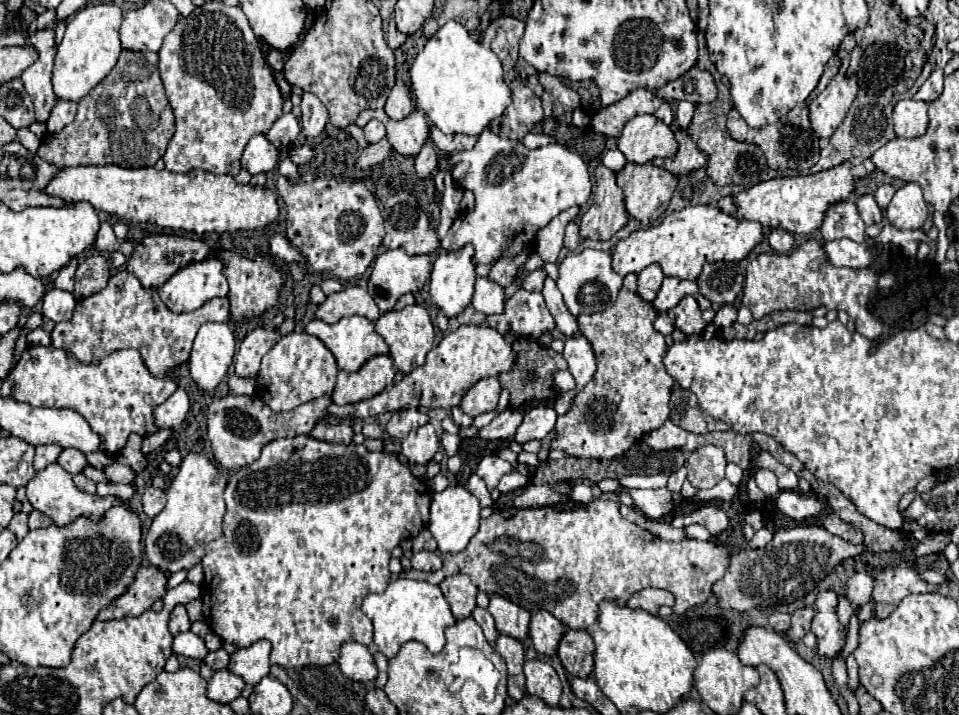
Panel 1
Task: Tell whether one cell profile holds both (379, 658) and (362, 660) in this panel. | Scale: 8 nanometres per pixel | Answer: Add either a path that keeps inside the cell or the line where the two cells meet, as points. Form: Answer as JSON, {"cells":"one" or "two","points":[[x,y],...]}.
{"cells":"two","points":[[372,650],[374,662],[376,663],[376,668],[378,669],[377,678],[374,681]]}

